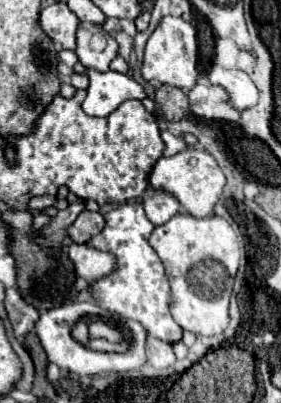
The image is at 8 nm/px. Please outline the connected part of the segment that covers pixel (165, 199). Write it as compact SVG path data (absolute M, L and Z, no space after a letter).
M148 190L144 196L144 210L148 220L158 226L178 214L180 204L172 194L166 194L162 190Z

